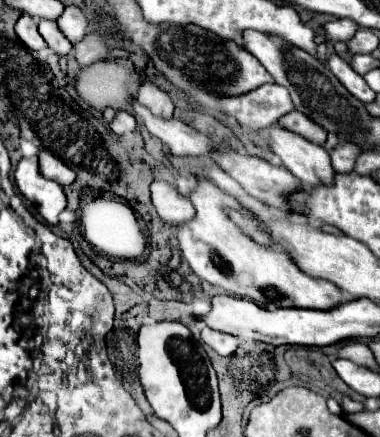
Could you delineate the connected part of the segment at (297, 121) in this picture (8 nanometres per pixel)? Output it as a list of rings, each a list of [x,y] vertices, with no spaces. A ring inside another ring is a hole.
[[[290,111],[278,123],[282,127],[286,127],[286,129],[290,129],[290,131],[302,135],[302,137],[306,137],[308,141],[318,143],[318,145],[324,145],[326,135],[328,135],[328,133],[324,133],[324,129],[320,129],[320,125],[316,125],[310,117],[304,117],[304,113],[300,113],[300,111]]]

